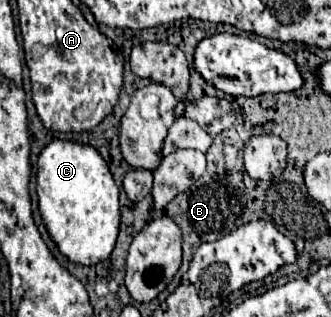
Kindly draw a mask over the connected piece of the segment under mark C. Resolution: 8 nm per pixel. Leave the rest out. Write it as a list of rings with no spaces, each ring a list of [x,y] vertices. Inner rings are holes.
[[[51,140],[37,160],[37,196],[41,218],[61,254],[83,266],[109,258],[119,232],[119,188],[93,146]]]

